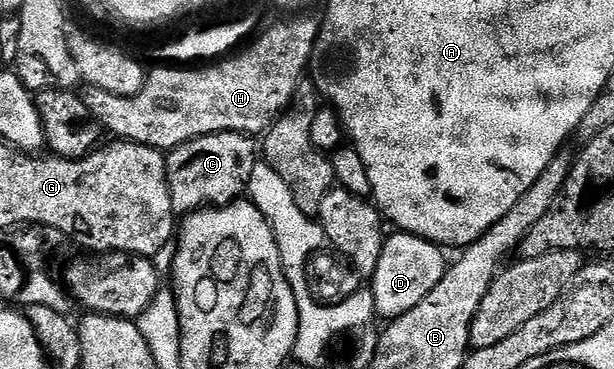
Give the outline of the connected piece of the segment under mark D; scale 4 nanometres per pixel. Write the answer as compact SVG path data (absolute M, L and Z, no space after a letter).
M396 231L395 236L388 235L383 242L380 258L377 259L375 273L369 281L369 290L375 299L375 310L384 321L397 319L405 310L413 310L437 282L447 273L449 260L446 260L444 249L429 240L413 236L410 232Z

